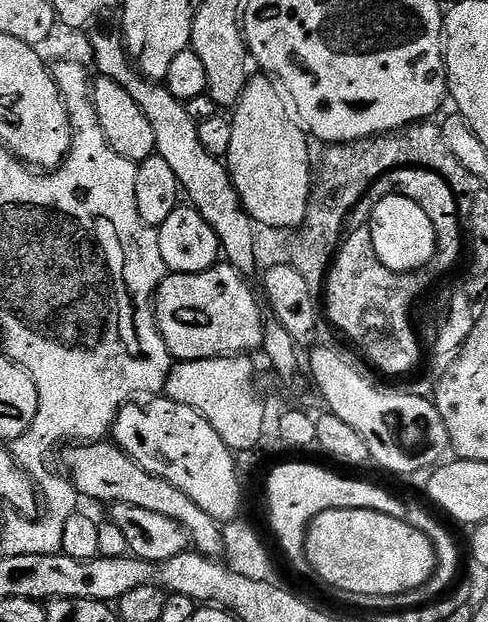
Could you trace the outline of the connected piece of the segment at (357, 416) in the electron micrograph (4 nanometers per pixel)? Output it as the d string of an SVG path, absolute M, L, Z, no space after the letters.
M321 345L313 354L307 357L307 373L313 376L321 397L325 400L324 408L334 413L343 423L347 423L367 443L367 451L372 464L386 469L389 473L417 473L420 469L429 471L442 460L446 452L450 452L451 446L447 427L443 423L443 415L439 415L436 404L417 393L404 393L401 389L388 389L385 385L376 385L369 377L364 377L351 362L345 361L341 353Z

